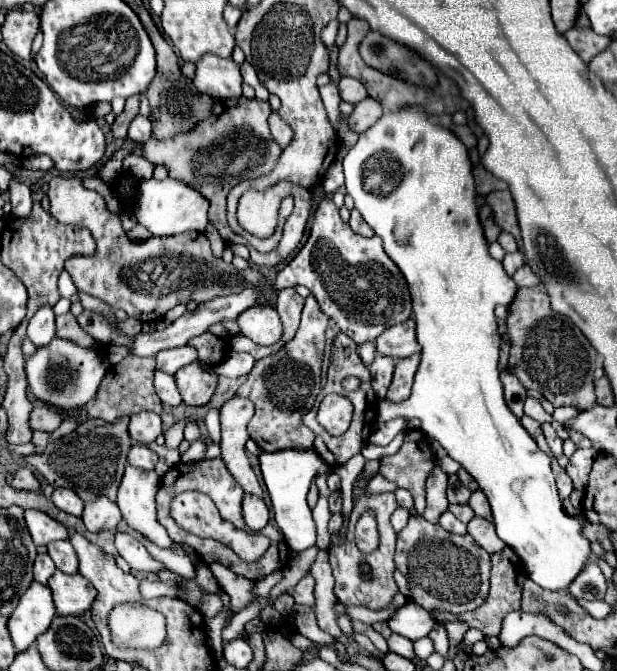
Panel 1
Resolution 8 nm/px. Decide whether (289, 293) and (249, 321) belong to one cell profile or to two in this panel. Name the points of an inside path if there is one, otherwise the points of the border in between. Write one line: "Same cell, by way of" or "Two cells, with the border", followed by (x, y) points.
Two cells, with the border (274, 305), (275, 309), (278, 311), (278, 314), (280, 315), (280, 318), (282, 319), (283, 324), (283, 336), (281, 341), (277, 343), (276, 347)

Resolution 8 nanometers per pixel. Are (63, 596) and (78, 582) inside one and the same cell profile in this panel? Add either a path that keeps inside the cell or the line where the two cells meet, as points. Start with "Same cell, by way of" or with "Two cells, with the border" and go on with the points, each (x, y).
Same cell, by way of (70, 589)

